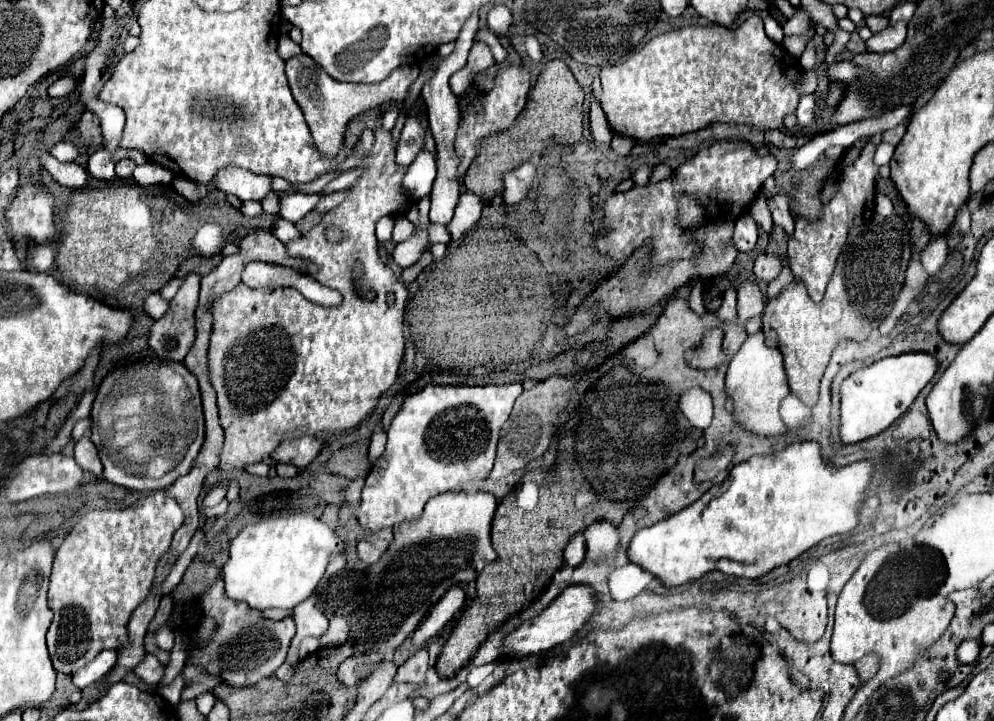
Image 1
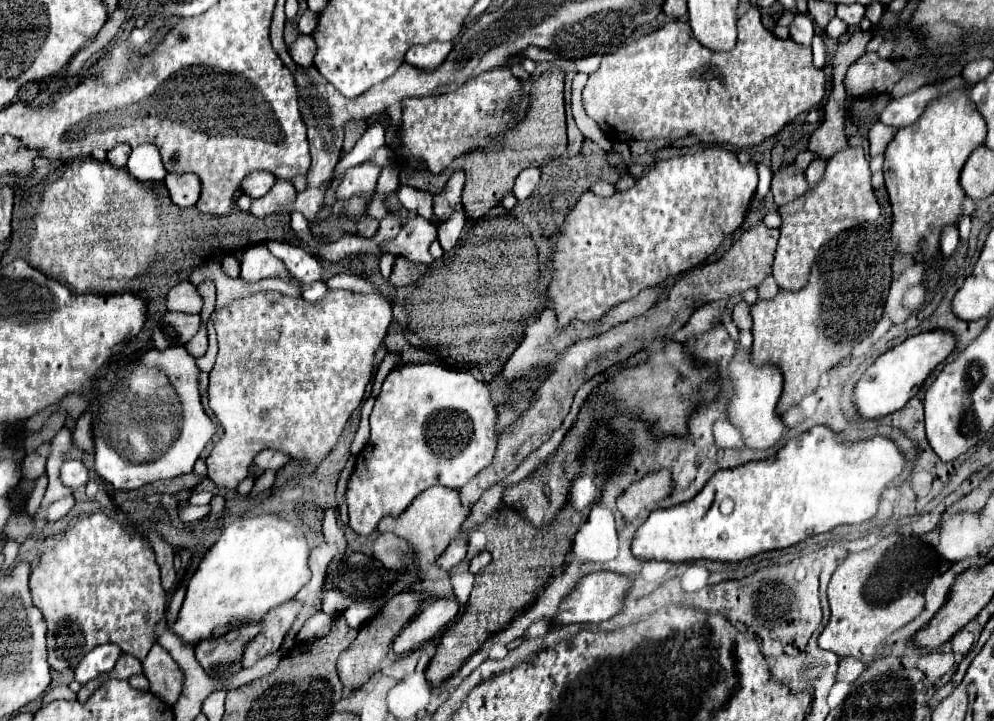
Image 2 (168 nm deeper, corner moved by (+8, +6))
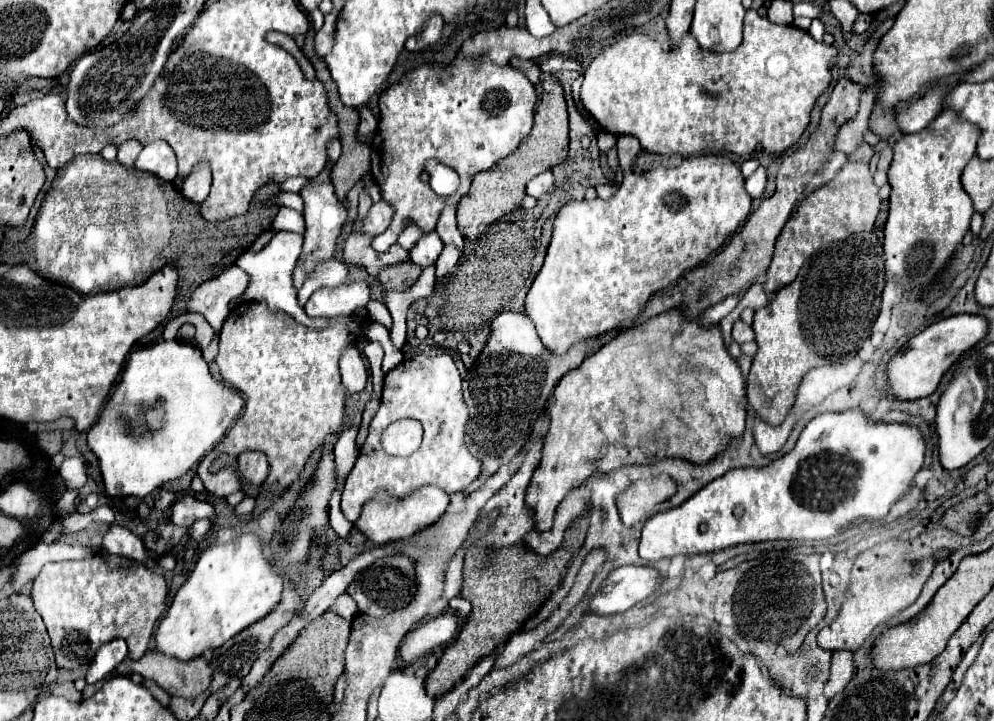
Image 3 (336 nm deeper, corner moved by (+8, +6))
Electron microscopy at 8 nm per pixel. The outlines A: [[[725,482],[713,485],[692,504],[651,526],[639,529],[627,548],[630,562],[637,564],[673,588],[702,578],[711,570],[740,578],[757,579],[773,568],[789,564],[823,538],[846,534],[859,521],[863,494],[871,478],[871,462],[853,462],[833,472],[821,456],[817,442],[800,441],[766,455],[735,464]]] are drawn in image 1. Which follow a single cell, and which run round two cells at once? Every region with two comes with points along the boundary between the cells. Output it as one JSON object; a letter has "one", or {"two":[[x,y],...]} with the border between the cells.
{"A":"one"}

